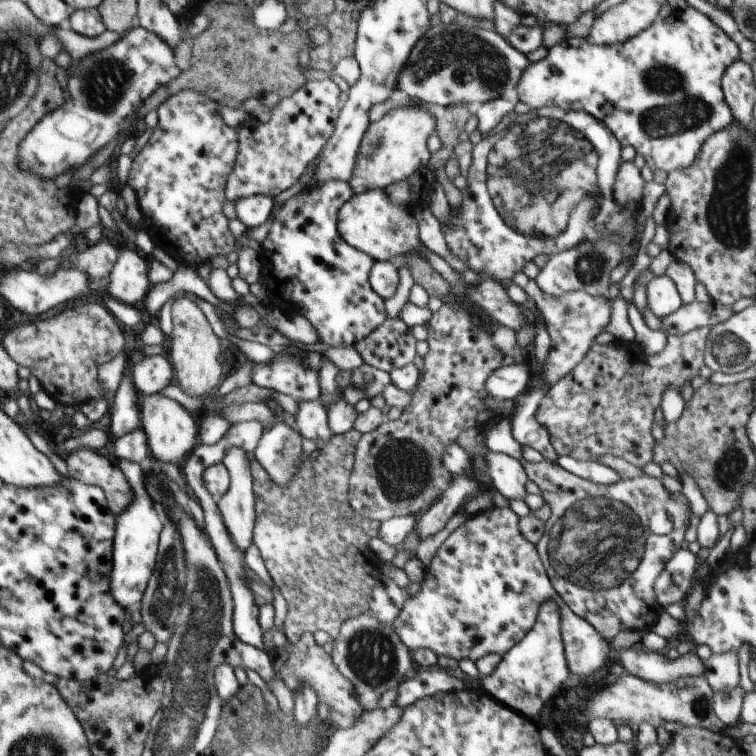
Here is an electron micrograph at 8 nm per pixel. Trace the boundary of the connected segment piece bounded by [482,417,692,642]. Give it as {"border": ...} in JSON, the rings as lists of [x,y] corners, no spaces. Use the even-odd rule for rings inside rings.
{"border":[[[508,417],[493,419],[482,434],[489,451],[511,455],[524,467],[527,477],[538,485],[545,503],[550,506],[551,517],[545,523],[536,550],[554,590],[570,610],[596,628],[606,642],[610,642],[622,630],[636,630],[644,634],[652,632],[664,610],[654,596],[655,580],[662,574],[668,560],[682,549],[681,544],[692,514],[690,502],[677,502],[659,478],[644,474],[640,478],[620,479],[603,485],[582,479],[548,459],[529,462],[523,457],[521,444],[512,436]]]}

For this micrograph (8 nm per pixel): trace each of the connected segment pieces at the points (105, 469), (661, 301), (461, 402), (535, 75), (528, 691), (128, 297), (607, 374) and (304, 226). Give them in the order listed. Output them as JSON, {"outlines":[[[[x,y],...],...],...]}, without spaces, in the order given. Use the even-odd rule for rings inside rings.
{"outlines":[[[[79,448],[66,458],[68,478],[88,485],[99,486],[107,496],[107,502],[115,515],[126,512],[135,500],[135,490],[127,476],[118,468],[112,470],[108,458],[96,454],[91,448]]],[[[666,274],[652,278],[652,282],[648,282],[646,294],[647,307],[658,318],[672,314],[683,303],[675,282]]],[[[446,302],[439,310],[432,312],[427,322],[429,351],[423,358],[424,372],[412,392],[412,400],[408,408],[402,411],[402,416],[396,420],[386,419],[376,430],[364,433],[356,450],[353,452],[353,467],[350,474],[348,498],[350,506],[360,516],[378,522],[384,522],[394,517],[406,515],[419,516],[422,510],[428,510],[435,500],[444,494],[444,490],[454,480],[453,475],[444,468],[444,448],[448,444],[456,443],[458,436],[469,428],[480,427],[477,415],[481,412],[490,412],[484,405],[486,380],[488,376],[502,368],[505,355],[492,342],[492,331],[484,325],[483,320],[472,316],[466,306],[456,302]]],[[[690,6],[686,7],[686,10],[678,13],[673,11],[668,18],[658,16],[654,21],[652,26],[648,26],[644,32],[640,32],[638,36],[634,38],[629,38],[627,41],[611,44],[611,45],[594,45],[588,42],[587,38],[582,37],[572,37],[566,38],[560,44],[552,46],[549,48],[548,56],[542,60],[542,62],[528,63],[528,68],[524,70],[520,82],[518,82],[517,88],[517,98],[520,102],[528,104],[531,109],[539,109],[540,107],[561,107],[562,109],[574,109],[575,111],[584,111],[590,114],[594,118],[604,122],[608,126],[610,132],[616,136],[616,140],[620,142],[622,147],[632,146],[636,150],[636,154],[644,157],[644,160],[648,166],[654,170],[664,170],[664,172],[670,173],[672,170],[682,170],[687,169],[695,160],[696,156],[700,152],[700,148],[704,142],[708,140],[715,132],[718,130],[724,130],[726,126],[731,125],[734,116],[732,110],[726,102],[724,92],[722,90],[721,78],[726,72],[726,68],[730,66],[733,62],[739,59],[738,45],[734,43],[720,28],[710,16],[702,14],[699,10],[692,8]],[[609,103],[612,106],[612,112],[610,114],[605,114],[602,111],[604,104]]],[[[546,601],[540,606],[534,628],[501,656],[500,664],[491,675],[482,677],[482,692],[518,714],[533,719],[546,702],[553,700],[566,686],[570,676],[560,632],[560,608],[554,601]]],[[[120,250],[119,261],[112,270],[111,284],[107,286],[108,292],[116,300],[136,307],[136,302],[140,302],[150,288],[146,274],[148,264],[142,256],[138,256],[138,252]]],[[[704,327],[686,334],[669,335],[664,349],[654,355],[646,354],[636,343],[626,344],[617,341],[601,345],[595,342],[582,362],[550,387],[536,412],[536,420],[546,427],[552,446],[559,456],[600,462],[600,456],[608,455],[624,459],[638,468],[644,468],[653,460],[655,440],[652,437],[652,424],[655,422],[656,409],[660,408],[662,395],[670,385],[678,392],[682,392],[685,382],[691,382],[700,374],[700,369],[704,366],[704,350],[708,338],[711,337],[710,329],[711,327]]],[[[340,180],[322,182],[322,186],[314,186],[306,192],[300,191],[288,198],[282,206],[272,209],[274,220],[260,247],[261,255],[267,255],[270,258],[268,262],[272,264],[268,274],[264,274],[264,270],[260,273],[264,286],[270,292],[280,292],[284,299],[294,302],[299,314],[316,328],[320,341],[333,347],[352,347],[352,344],[364,340],[387,319],[385,300],[372,290],[369,282],[370,271],[376,261],[365,252],[350,246],[341,238],[337,229],[340,208],[352,195],[350,185]]]]}

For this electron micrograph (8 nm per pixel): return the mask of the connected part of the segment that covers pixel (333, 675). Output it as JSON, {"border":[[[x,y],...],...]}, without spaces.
{"border":[[[304,633],[300,640],[292,646],[288,646],[290,656],[288,656],[288,664],[282,666],[282,670],[277,670],[277,674],[284,680],[286,686],[294,691],[300,686],[312,686],[314,692],[318,696],[320,702],[326,702],[330,708],[330,723],[335,728],[349,729],[356,724],[360,716],[364,712],[362,704],[356,698],[356,690],[352,686],[352,682],[340,674],[340,670],[336,668],[336,664],[332,662],[332,656],[324,651],[315,638],[314,633]]]}

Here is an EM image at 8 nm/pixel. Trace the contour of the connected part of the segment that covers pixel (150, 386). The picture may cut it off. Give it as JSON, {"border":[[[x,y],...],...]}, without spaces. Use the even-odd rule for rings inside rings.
{"border":[[[161,355],[142,356],[132,366],[132,380],[140,395],[158,394],[174,381],[173,366]]]}

